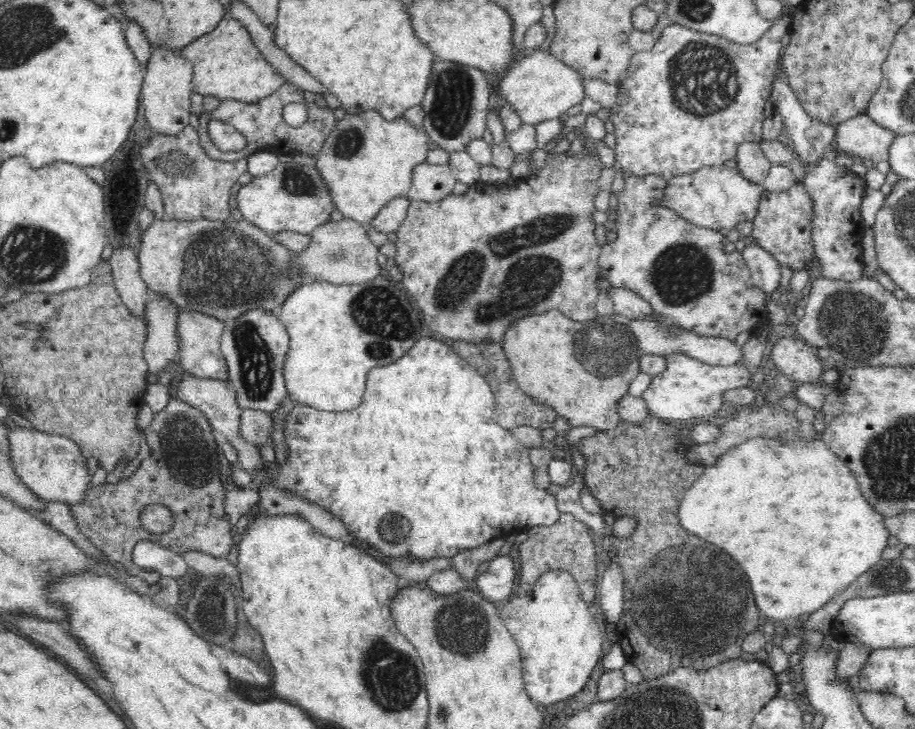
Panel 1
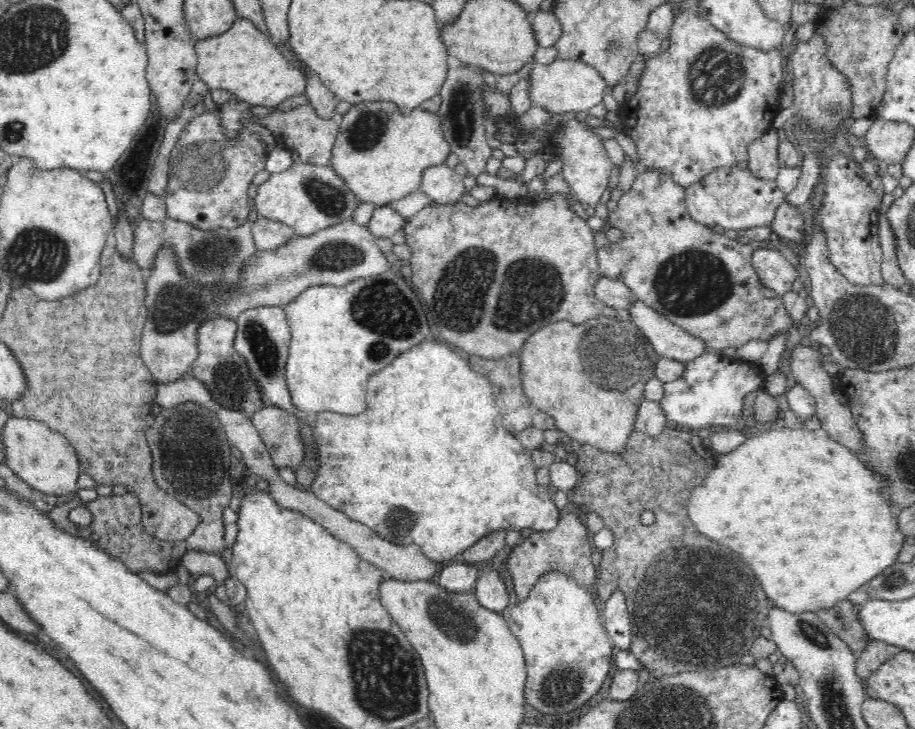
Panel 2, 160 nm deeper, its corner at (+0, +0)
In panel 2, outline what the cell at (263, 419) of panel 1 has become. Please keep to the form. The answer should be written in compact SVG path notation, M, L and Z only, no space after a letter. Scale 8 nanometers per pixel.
M264 407L254 412L251 421L271 454L276 468L294 471L304 464L306 444L294 414L280 407Z

